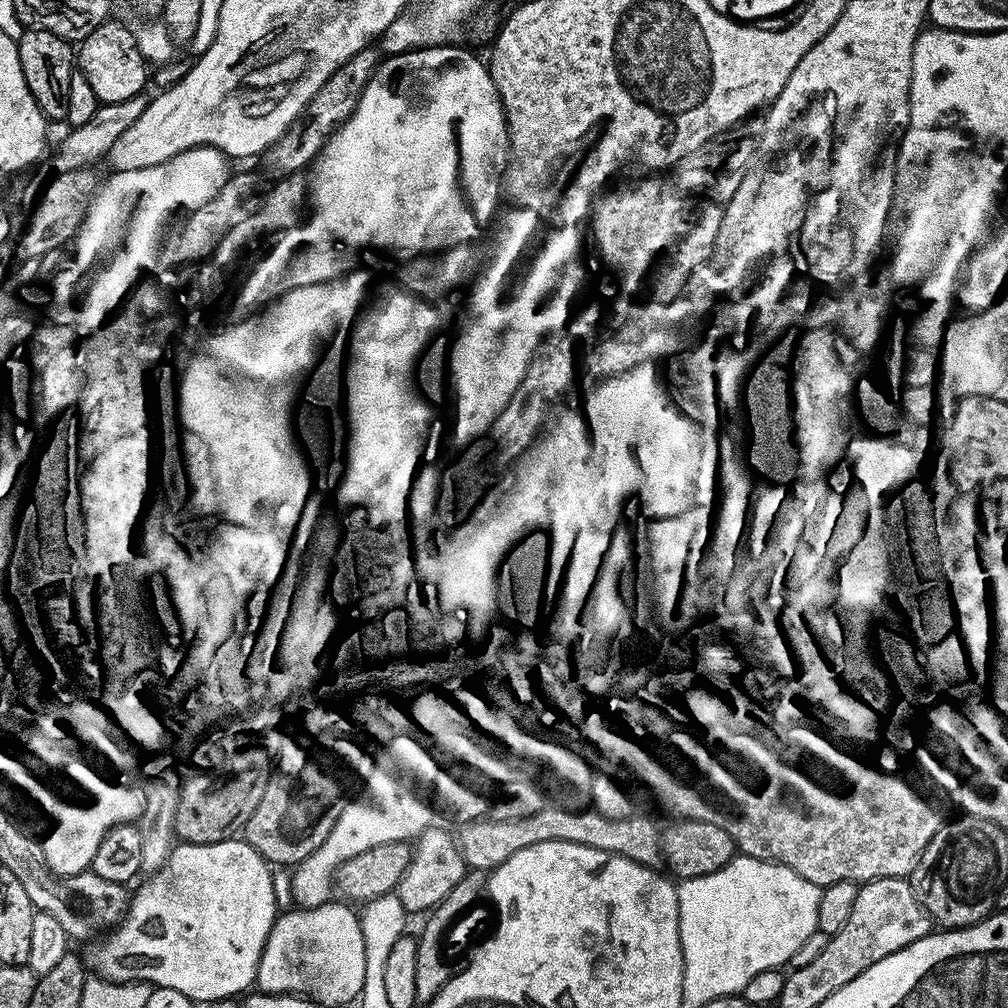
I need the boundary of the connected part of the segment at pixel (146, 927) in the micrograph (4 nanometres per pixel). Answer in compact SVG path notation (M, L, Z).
M233 838L222 842L214 842L213 844L177 843L170 852L169 857L166 858L165 864L155 873L149 875L144 880L146 881L145 884L137 892L133 891L131 893L124 916L107 933L109 936L105 940L102 940L103 938L96 940L98 941L97 944L89 950L88 956L86 955L87 967L101 980L111 980L114 984L139 982L157 988L173 988L182 994L186 994L186 998L190 998L193 1002L200 1002L200 1000L209 1002L228 997L236 998L240 996L238 995L239 992L242 992L241 994L247 993L256 984L256 972L260 969L261 954L264 952L265 942L268 941L269 932L278 915L270 871L272 870L268 862L261 858L258 850L251 848L247 840L243 838Z

